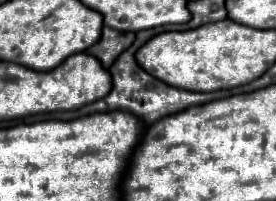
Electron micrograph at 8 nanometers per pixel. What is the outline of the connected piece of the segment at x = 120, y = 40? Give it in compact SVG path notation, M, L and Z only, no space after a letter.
M104 26L100 40L94 46L90 46L86 54L98 58L100 64L108 68L110 62L114 62L114 58L118 58L118 54L122 54L122 50L126 50L132 44L132 40L134 40L132 32L122 34L118 30L110 30L108 26Z

